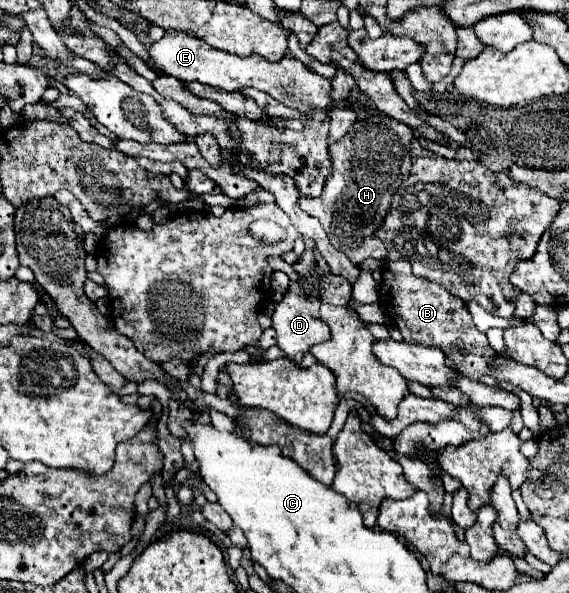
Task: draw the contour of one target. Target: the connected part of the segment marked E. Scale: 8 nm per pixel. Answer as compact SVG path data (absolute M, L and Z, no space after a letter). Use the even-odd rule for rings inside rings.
M166 32L162 40L152 42L148 46L148 54L150 54L152 70L156 74L174 76L180 82L196 80L200 84L206 84L212 88L222 88L228 92L240 90L244 86L254 86L254 88L270 94L278 102L286 104L288 108L302 110L302 112L326 110L330 106L330 90L332 90L330 80L308 70L296 58L292 58L292 60L282 58L280 62L270 62L270 60L264 60L262 56L256 56L256 54L236 56L236 54L218 50L188 32ZM300 72L302 72L302 78L300 78Z

